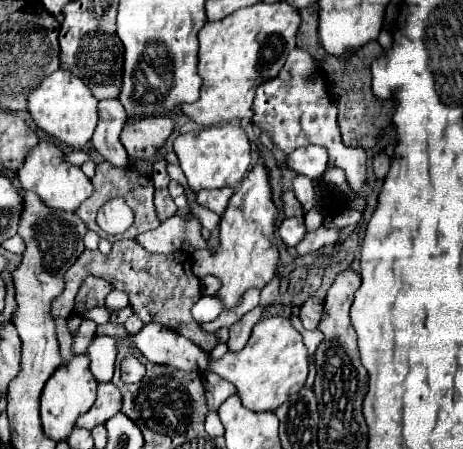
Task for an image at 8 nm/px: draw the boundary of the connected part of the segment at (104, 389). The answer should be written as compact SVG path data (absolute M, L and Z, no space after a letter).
M113 381L99 383L97 385L97 401L85 415L81 415L81 419L77 419L75 425L93 429L95 425L105 423L107 419L111 419L111 415L117 415L121 411L121 399L123 399L121 391L113 385Z

